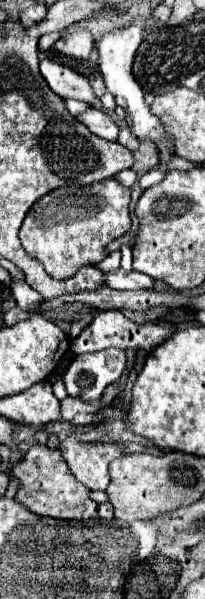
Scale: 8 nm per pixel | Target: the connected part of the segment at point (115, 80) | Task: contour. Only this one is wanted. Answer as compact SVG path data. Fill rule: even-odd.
M137 18L133 24L125 26L125 28L117 28L107 32L99 42L97 42L97 50L99 50L99 72L103 74L105 86L107 90L115 96L115 102L119 106L125 108L127 112L127 122L133 130L133 134L141 140L149 140L155 142L159 146L159 162L167 162L173 156L173 144L171 140L165 136L165 132L161 130L161 122L151 114L149 106L145 104L143 96L145 92L141 90L141 86L135 82L133 74L131 74L131 64L133 64L133 56L137 52L137 46L143 40L143 28L145 28L145 18Z

